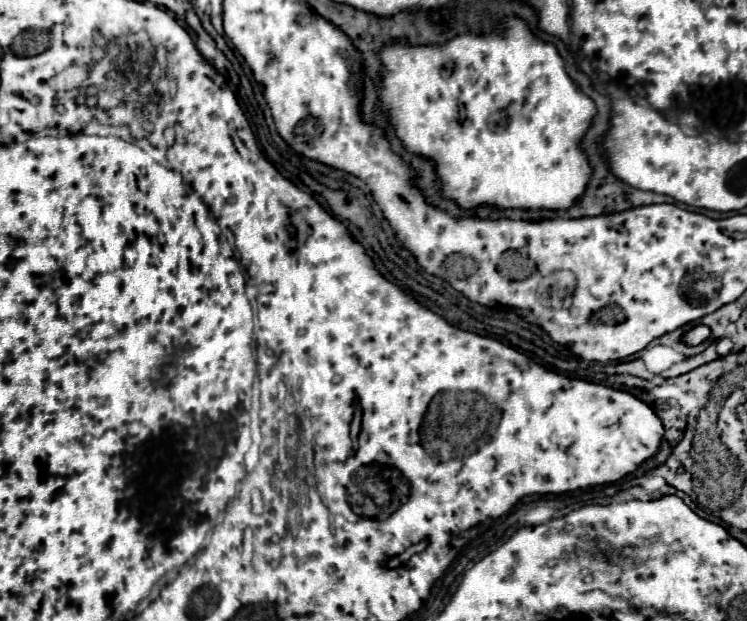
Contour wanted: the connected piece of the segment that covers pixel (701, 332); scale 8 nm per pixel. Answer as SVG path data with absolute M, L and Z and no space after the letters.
M698 324L698 326L690 328L688 332L684 332L680 340L682 340L684 344L688 344L688 346L696 346L696 344L704 342L708 336L710 336L710 328L704 326L704 324Z

